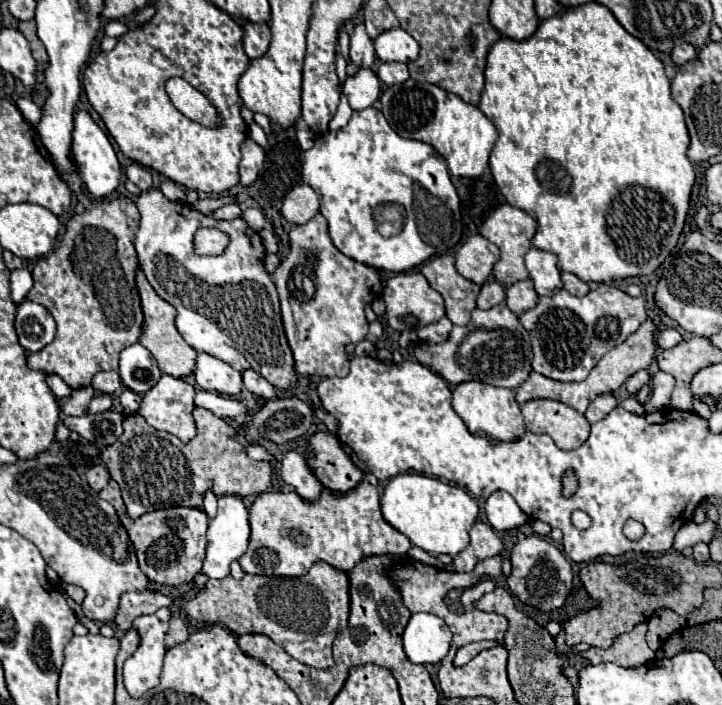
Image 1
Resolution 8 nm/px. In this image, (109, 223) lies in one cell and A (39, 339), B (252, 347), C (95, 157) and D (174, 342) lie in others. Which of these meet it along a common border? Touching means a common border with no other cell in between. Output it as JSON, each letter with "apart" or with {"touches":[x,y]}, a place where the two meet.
{"A":{"touches":[53,319]},"B":{"touches":[136,231]},"C":{"touches":[104,197]},"D":{"touches":[140,302]}}

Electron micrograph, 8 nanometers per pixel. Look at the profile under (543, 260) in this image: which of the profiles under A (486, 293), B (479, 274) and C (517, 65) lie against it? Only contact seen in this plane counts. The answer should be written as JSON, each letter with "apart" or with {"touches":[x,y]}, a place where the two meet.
{"A":"apart","B":"apart","C":{"touches":[551,253]}}

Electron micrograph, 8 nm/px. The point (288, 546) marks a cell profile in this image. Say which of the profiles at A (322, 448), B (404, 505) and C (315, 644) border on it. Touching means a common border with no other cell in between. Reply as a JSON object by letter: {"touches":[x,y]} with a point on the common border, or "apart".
{"A":{"touches":[343,493]},"B":{"touches":[391,524]},"C":{"touches":[299,576]}}

